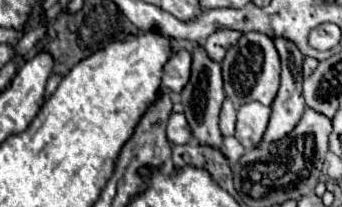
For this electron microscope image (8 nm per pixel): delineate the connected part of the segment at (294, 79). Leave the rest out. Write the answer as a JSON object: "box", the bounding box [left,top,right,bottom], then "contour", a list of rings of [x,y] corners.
{"box":[261,38,305,144],"contour":[[[275,38],[275,48],[281,56],[281,86],[271,104],[271,118],[261,140],[263,144],[273,144],[285,138],[305,112],[305,100],[301,94],[303,54],[293,42],[285,42],[283,38]]]}

